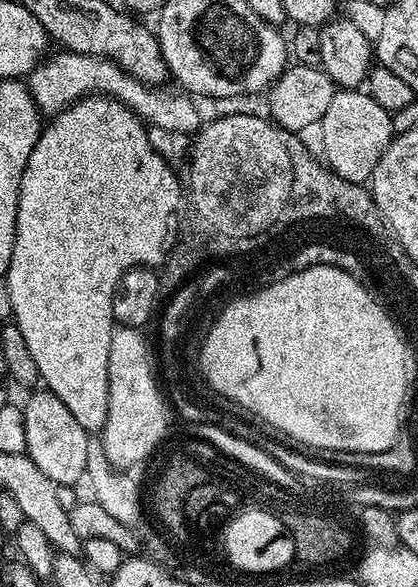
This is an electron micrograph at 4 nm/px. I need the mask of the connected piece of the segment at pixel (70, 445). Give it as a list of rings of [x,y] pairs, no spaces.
[[[33,391],[28,397],[29,402],[24,402],[23,405],[27,423],[25,453],[54,484],[76,486],[77,480],[81,481],[85,477],[90,434],[83,427],[79,427],[75,415],[71,415],[71,411],[67,411],[67,407],[63,407],[63,403],[53,393]]]

